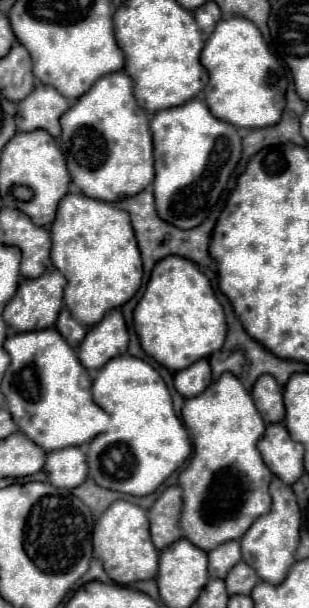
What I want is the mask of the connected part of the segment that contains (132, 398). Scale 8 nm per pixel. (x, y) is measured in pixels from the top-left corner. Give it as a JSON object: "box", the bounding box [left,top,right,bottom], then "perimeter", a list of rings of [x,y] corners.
{"box":[87,354,189,496],"perimeter":[[[123,354],[107,362],[93,380],[93,400],[111,416],[111,428],[87,446],[89,476],[99,486],[147,496],[189,458],[189,434],[173,410],[171,394],[159,372],[141,358]]]}

